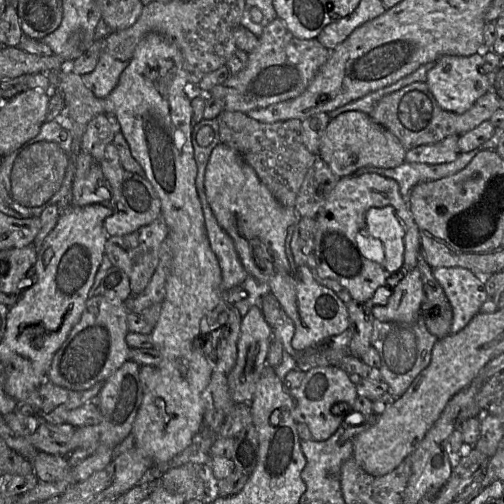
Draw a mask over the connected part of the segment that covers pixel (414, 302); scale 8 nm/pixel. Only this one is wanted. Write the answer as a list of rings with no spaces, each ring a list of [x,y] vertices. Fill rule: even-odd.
[[[375,173],[342,177],[314,218],[313,256],[315,272],[320,277],[337,281],[349,291],[352,300],[364,304],[374,318],[381,322],[410,323],[422,316],[424,290],[417,268],[417,257],[421,252],[420,235],[407,200],[401,195],[395,180]],[[398,271],[403,273],[403,278],[393,288],[385,287],[389,291],[387,302],[374,305],[376,290],[385,286],[388,277],[396,275]]]

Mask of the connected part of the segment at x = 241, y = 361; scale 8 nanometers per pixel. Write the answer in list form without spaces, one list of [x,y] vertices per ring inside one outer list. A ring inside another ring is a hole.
[[[252,306],[242,317],[240,335],[237,342],[237,361],[228,375],[228,386],[231,398],[235,404],[249,403],[252,401],[255,386],[263,369],[267,366],[267,354],[273,337],[273,329],[266,322],[261,308]]]

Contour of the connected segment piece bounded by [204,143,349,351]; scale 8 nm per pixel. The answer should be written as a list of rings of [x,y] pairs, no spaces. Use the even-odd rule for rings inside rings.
[[[219,143],[211,152],[205,170],[205,194],[219,226],[231,237],[240,261],[249,276],[268,284],[270,292],[279,301],[283,311],[293,321],[295,332],[291,345],[296,351],[303,351],[321,340],[341,334],[349,328],[347,304],[331,289],[318,284],[307,265],[289,263],[285,253],[285,238],[288,227],[295,222],[293,207],[281,205],[268,188],[260,181],[255,170],[233,148]]]

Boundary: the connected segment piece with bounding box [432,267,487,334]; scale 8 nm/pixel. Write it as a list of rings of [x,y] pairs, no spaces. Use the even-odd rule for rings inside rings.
[[[463,267],[433,268],[432,275],[451,304],[451,334],[456,334],[480,312],[487,299],[485,277]]]

